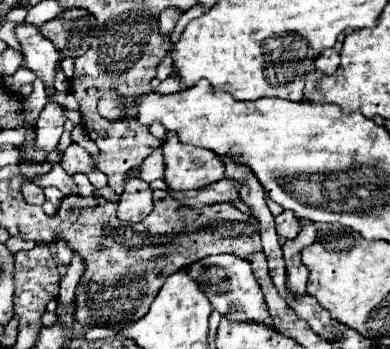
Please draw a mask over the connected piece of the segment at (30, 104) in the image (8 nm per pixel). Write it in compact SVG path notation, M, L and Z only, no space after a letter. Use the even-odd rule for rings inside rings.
M37 78L33 83L33 93L23 101L23 111L25 111L25 123L35 127L37 123L37 117L41 113L41 109L47 105L47 95L45 95L45 87L43 87L43 81Z

